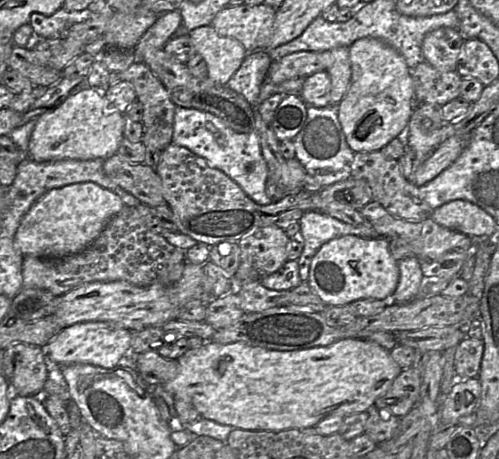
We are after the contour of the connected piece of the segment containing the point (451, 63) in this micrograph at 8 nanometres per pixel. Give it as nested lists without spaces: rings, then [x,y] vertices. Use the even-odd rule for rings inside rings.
[[[441,27],[422,41],[425,61],[440,71],[457,71],[457,60],[465,39],[458,29]]]

